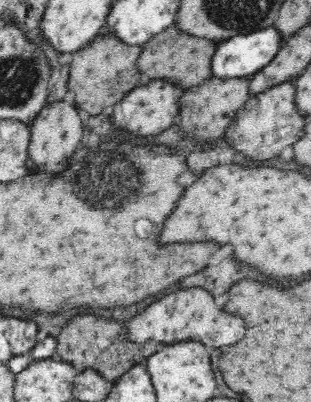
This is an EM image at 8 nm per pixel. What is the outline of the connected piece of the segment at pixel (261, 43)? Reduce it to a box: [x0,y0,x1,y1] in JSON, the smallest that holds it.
[211,26,285,78]

